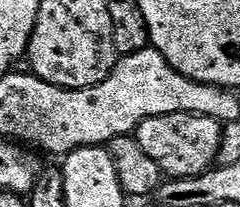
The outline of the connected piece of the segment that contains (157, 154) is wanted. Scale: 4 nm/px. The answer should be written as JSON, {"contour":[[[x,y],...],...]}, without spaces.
{"contour":[[[160,114],[140,122],[136,133],[140,147],[156,161],[156,166],[167,176],[183,180],[189,176],[198,176],[215,167],[223,125],[212,118],[196,114]]]}

